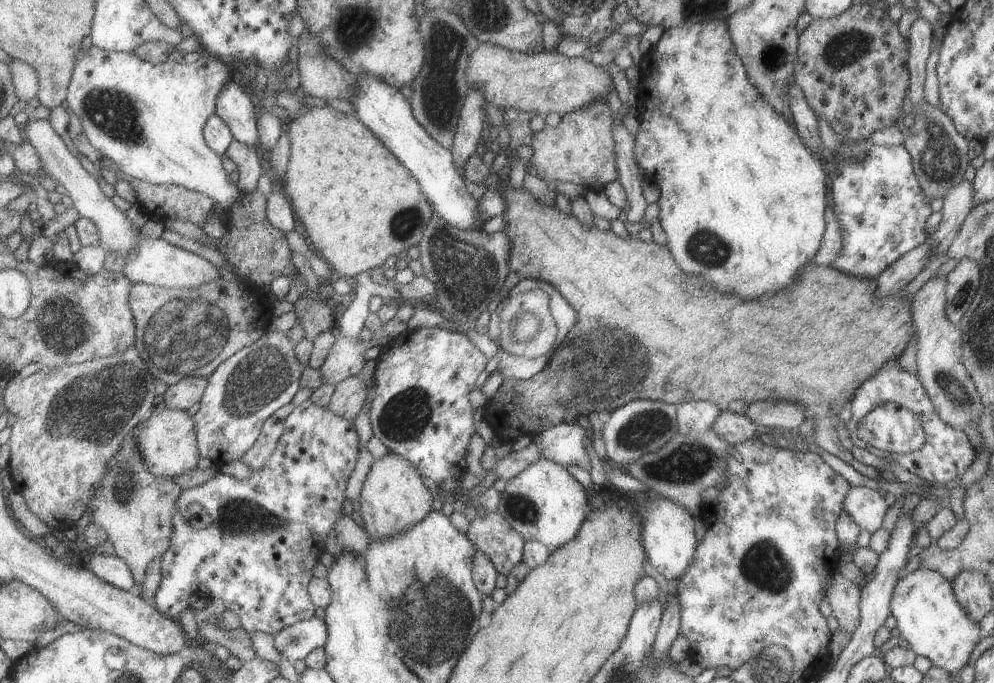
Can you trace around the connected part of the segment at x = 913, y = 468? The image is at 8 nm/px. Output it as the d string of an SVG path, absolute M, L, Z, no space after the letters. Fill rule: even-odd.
M912 349L908 352L908 355L904 355L906 358L900 364L898 364L898 360L896 362L886 362L886 366L882 370L873 378L870 378L868 382L864 382L855 391L850 403L852 418L846 423L848 433L850 433L850 439L854 446L868 450L875 456L896 463L914 476L918 476L933 484L945 485L956 477L960 478L968 470L976 460L976 452L964 431L954 429L940 419L939 413L936 412L936 408L932 405L931 399L928 397L920 380L917 376L909 374L906 368L904 368L904 362L911 357L911 352ZM887 403L893 403L902 409L907 409L917 417L925 432L926 440L921 450L909 454L890 454L890 452L882 452L882 450L866 444L858 437L859 421L872 412L872 410Z

